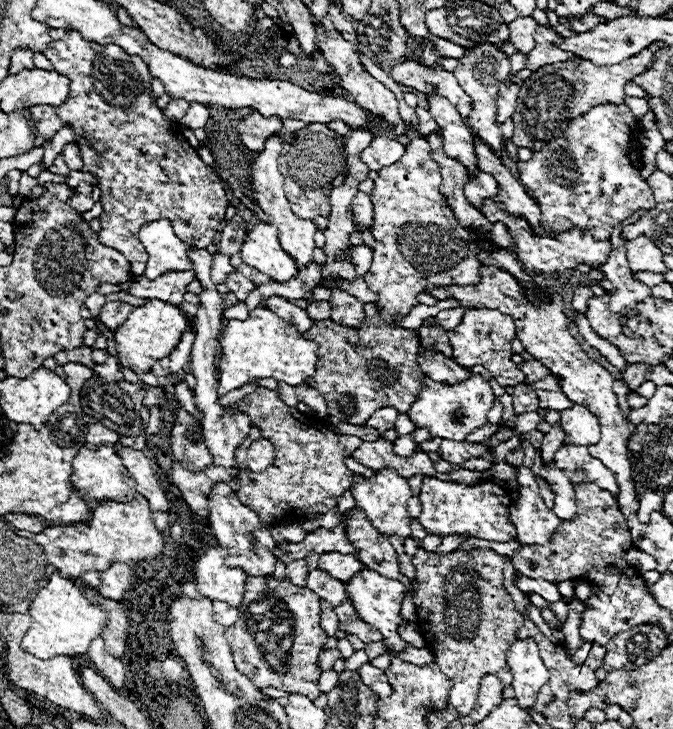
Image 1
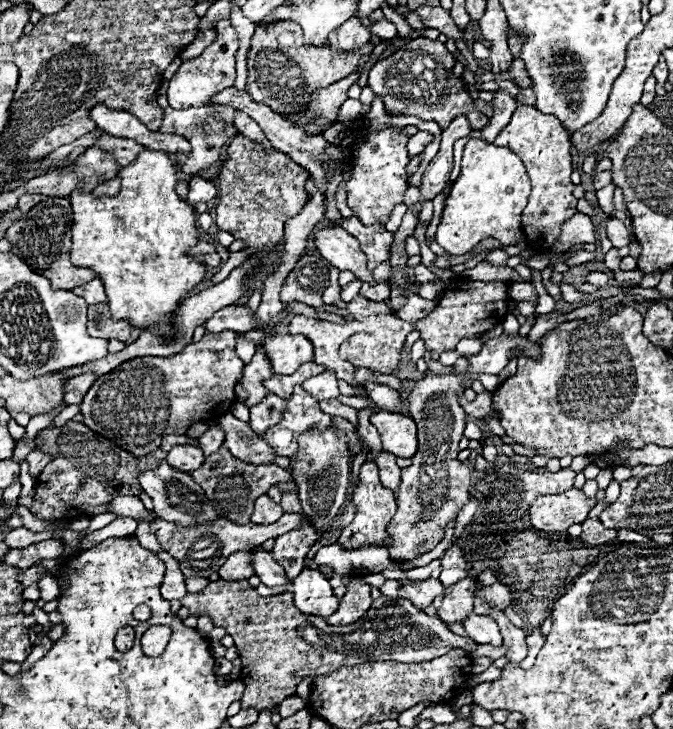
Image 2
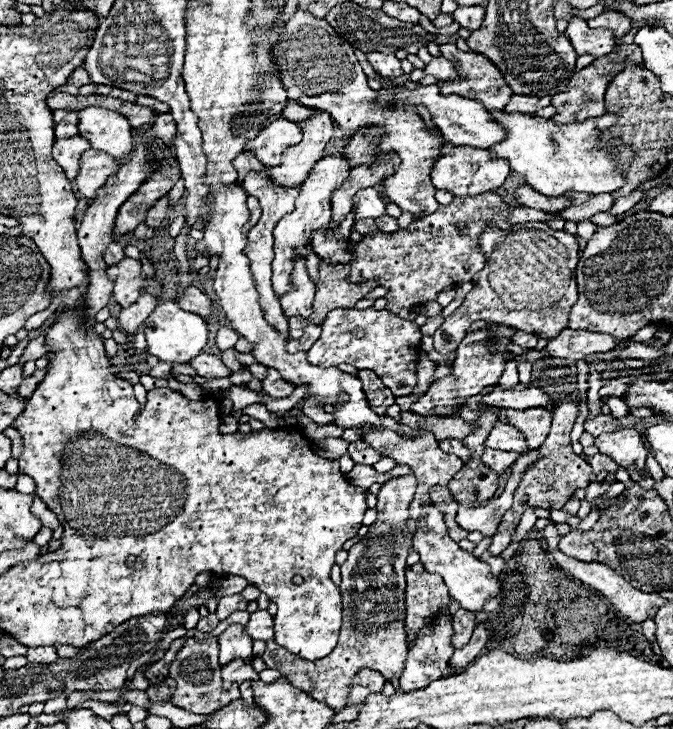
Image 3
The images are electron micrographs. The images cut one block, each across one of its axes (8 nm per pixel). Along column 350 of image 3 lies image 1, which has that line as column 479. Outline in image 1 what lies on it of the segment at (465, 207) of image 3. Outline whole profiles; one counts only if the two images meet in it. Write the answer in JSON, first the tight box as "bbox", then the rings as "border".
{"bbox":[364,136,480,326],"border":[[[412,136],[410,144],[406,146],[406,154],[388,168],[378,172],[374,180],[376,186],[370,192],[370,200],[374,204],[374,220],[370,232],[374,236],[374,260],[364,276],[370,290],[376,292],[376,310],[386,324],[396,326],[394,316],[406,316],[412,306],[418,304],[414,298],[428,288],[442,288],[442,286],[470,286],[480,282],[480,260],[478,260],[478,242],[474,236],[460,226],[454,218],[454,212],[446,204],[444,196],[440,194],[440,172],[438,164],[430,158],[430,146],[426,136]]]}

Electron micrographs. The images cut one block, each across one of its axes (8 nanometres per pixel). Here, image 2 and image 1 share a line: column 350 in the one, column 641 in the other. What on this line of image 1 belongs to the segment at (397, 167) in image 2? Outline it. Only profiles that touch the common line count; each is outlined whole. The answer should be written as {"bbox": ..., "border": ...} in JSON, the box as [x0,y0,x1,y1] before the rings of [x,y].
{"bbox":[518,104,656,240],"border":[[[600,104],[572,118],[560,138],[546,142],[528,162],[518,164],[520,182],[540,206],[542,228],[550,232],[588,228],[600,240],[608,238],[612,228],[634,212],[656,208],[652,188],[640,174],[638,142],[632,136],[636,128],[638,120],[630,108]]]}

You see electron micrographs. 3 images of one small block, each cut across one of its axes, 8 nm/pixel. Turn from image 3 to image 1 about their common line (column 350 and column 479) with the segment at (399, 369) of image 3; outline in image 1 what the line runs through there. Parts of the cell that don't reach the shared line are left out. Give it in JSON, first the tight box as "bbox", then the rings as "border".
{"bbox":[448,308,526,386],"border":[[[470,308],[464,312],[462,322],[448,332],[450,346],[454,350],[454,360],[456,364],[464,368],[472,366],[484,366],[500,386],[516,386],[526,380],[526,376],[520,372],[520,368],[512,362],[512,338],[516,336],[516,326],[512,316],[506,316],[498,310],[488,310],[488,308]]]}

